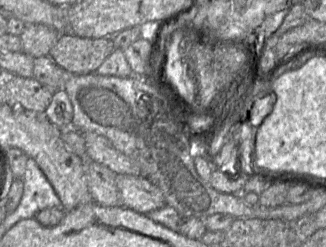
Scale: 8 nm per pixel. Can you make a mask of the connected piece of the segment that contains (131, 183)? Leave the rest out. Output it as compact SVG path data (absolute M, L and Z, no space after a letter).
M118 174L116 184L121 205L133 211L146 215L167 205L162 191L143 176Z

